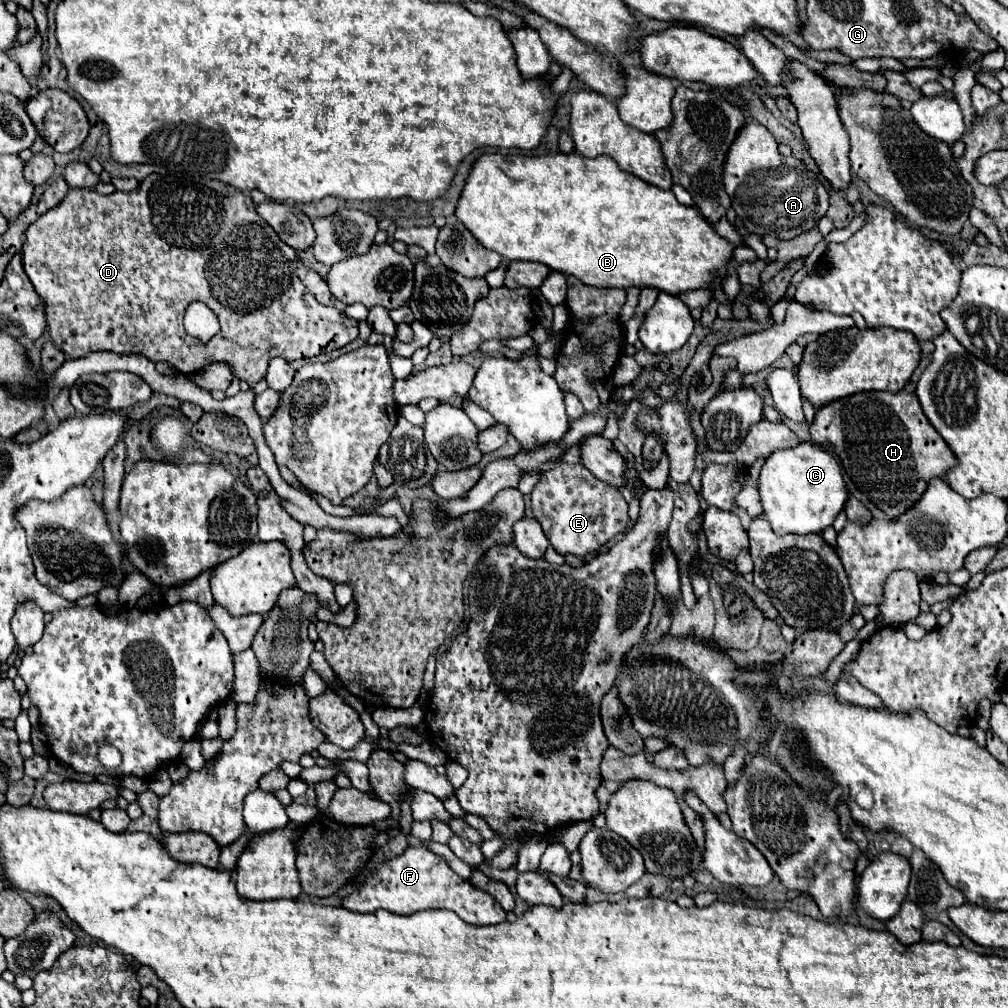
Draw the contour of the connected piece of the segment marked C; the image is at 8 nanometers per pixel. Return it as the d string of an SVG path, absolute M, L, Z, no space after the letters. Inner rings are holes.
M800 443L794 449L776 451L760 471L760 499L764 517L772 523L776 535L822 533L844 509L848 489L838 461L814 443Z

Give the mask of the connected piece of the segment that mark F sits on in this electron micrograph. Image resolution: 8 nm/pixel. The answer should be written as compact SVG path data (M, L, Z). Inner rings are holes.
M406 847L400 855L378 863L372 869L372 875L358 879L358 883L358 889L342 899L344 909L358 913L386 909L396 915L412 915L424 909L450 909L472 925L502 923L506 919L506 911L494 901L494 897L474 887L468 879L458 877L442 857L430 853L424 847Z

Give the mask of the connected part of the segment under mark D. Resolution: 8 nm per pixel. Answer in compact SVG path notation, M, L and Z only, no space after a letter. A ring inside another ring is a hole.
M152 173L134 191L128 191L128 193L114 191L112 195L100 195L100 193L96 193L96 189L70 189L60 205L46 211L44 215L40 215L26 229L22 261L24 261L26 275L30 277L38 295L46 303L46 319L48 319L50 337L56 343L56 347L60 347L66 353L68 359L76 359L76 357L88 355L92 351L140 353L154 363L166 361L166 363L174 365L176 369L188 371L184 375L192 375L194 371L200 371L204 365L214 363L214 361L228 361L232 365L232 373L238 379L244 379L250 387L254 387L260 381L260 375L266 375L268 363L274 357L282 357L286 361L308 359L308 357L316 357L320 353L330 353L334 349L340 349L358 337L358 321L346 317L346 313L342 313L334 307L326 281L318 273L314 273L302 265L296 251L292 247L288 247L274 233L274 229L256 213L256 207L248 193L236 191L232 195L218 195L216 191L212 191L192 179L184 179L184 177ZM196 299L204 301L220 319L220 333L214 335L208 343L200 343L196 337L190 337L184 331L184 323L182 323L184 311Z

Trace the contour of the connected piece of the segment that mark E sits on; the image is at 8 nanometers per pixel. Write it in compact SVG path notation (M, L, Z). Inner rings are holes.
M558 463L552 471L542 473L542 481L532 491L532 513L540 521L546 537L550 539L552 547L564 555L572 553L584 557L588 553L596 553L604 543L622 535L628 529L628 505L616 487L608 487L604 481L598 481L584 465L568 465Z

